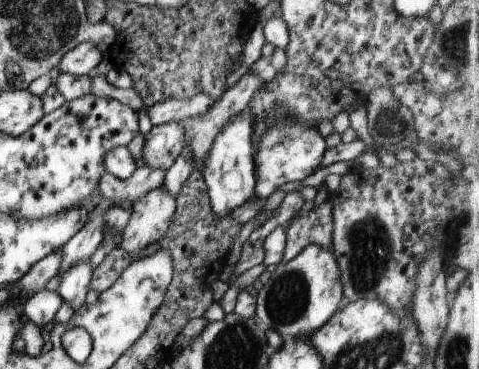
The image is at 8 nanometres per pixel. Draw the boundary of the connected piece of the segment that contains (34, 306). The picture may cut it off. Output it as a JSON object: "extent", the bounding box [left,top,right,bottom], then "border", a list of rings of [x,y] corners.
{"extent":[24,290,63,329],"border":[[[56,290],[37,292],[28,297],[24,303],[24,315],[34,326],[49,329],[55,322],[55,316],[63,300]]]}

